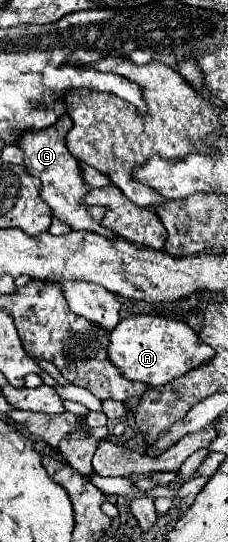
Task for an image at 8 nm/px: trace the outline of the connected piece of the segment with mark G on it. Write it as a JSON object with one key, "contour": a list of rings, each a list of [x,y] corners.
{"contour":[[[63,117],[57,125],[53,125],[53,129],[43,129],[41,133],[25,133],[25,137],[21,137],[21,141],[17,141],[17,145],[25,151],[25,167],[29,169],[29,173],[33,173],[35,177],[41,179],[41,183],[43,183],[41,197],[51,207],[51,211],[57,219],[61,219],[63,223],[67,223],[71,229],[77,229],[77,231],[91,231],[91,233],[99,233],[107,239],[119,239],[115,233],[111,233],[111,229],[101,225],[105,211],[107,211],[105,207],[81,203],[85,199],[85,195],[89,193],[89,187],[83,181],[83,171],[79,167],[79,161],[69,153],[69,149],[65,145],[65,137],[71,131],[71,127],[73,127],[71,117]]]}

